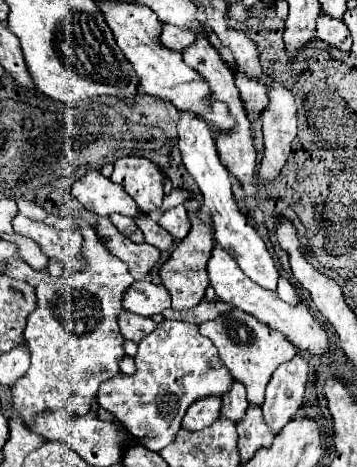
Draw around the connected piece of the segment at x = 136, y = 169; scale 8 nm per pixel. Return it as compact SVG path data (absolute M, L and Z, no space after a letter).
M135 155L121 157L115 161L111 179L125 187L125 191L135 199L141 211L151 213L161 207L163 173L153 161Z

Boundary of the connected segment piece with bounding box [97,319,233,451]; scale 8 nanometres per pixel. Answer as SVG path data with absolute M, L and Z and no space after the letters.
M163 319L153 333L145 335L135 355L137 371L133 375L117 373L99 385L99 405L111 411L141 445L161 451L173 443L187 407L205 395L225 395L231 387L231 373L219 359L217 347L199 333L197 325Z

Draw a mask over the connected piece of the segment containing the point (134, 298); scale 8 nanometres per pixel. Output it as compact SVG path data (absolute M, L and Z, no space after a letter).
M135 281L125 291L123 307L137 315L151 317L151 315L163 313L163 309L171 307L171 297L163 285L155 285L151 281Z

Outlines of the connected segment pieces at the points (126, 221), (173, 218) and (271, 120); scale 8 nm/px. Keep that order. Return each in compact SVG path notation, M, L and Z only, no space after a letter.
M115 213L115 215L109 217L109 219L111 219L113 225L115 225L121 233L125 233L131 241L135 241L135 243L143 243L143 233L141 233L141 229L135 225L133 219L129 219L129 217L121 217L119 213Z
M177 205L177 207L169 209L169 211L165 211L161 215L161 219L159 219L159 225L163 229L167 229L175 237L175 241L185 239L185 235L189 233L189 227L191 227L185 205Z
M283 85L267 87L267 105L261 111L265 153L259 167L259 185L277 177L297 135L297 109L293 93Z

